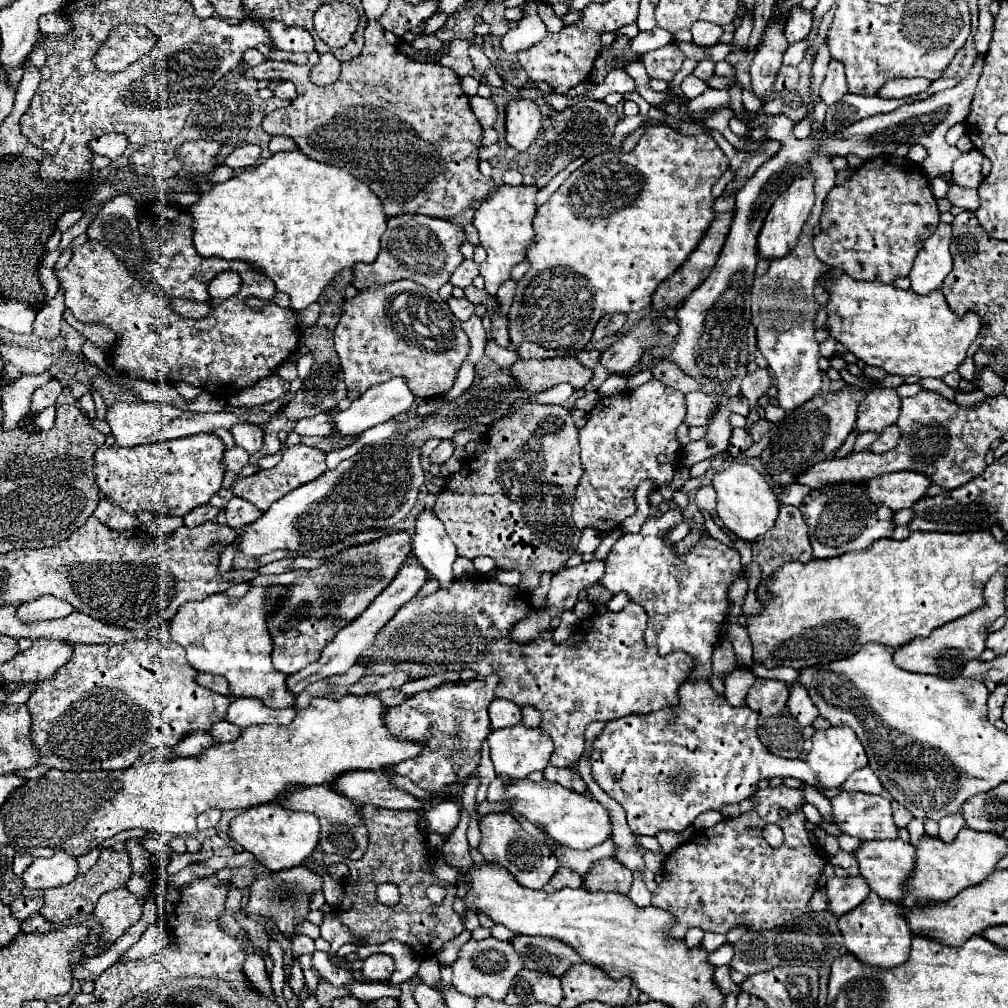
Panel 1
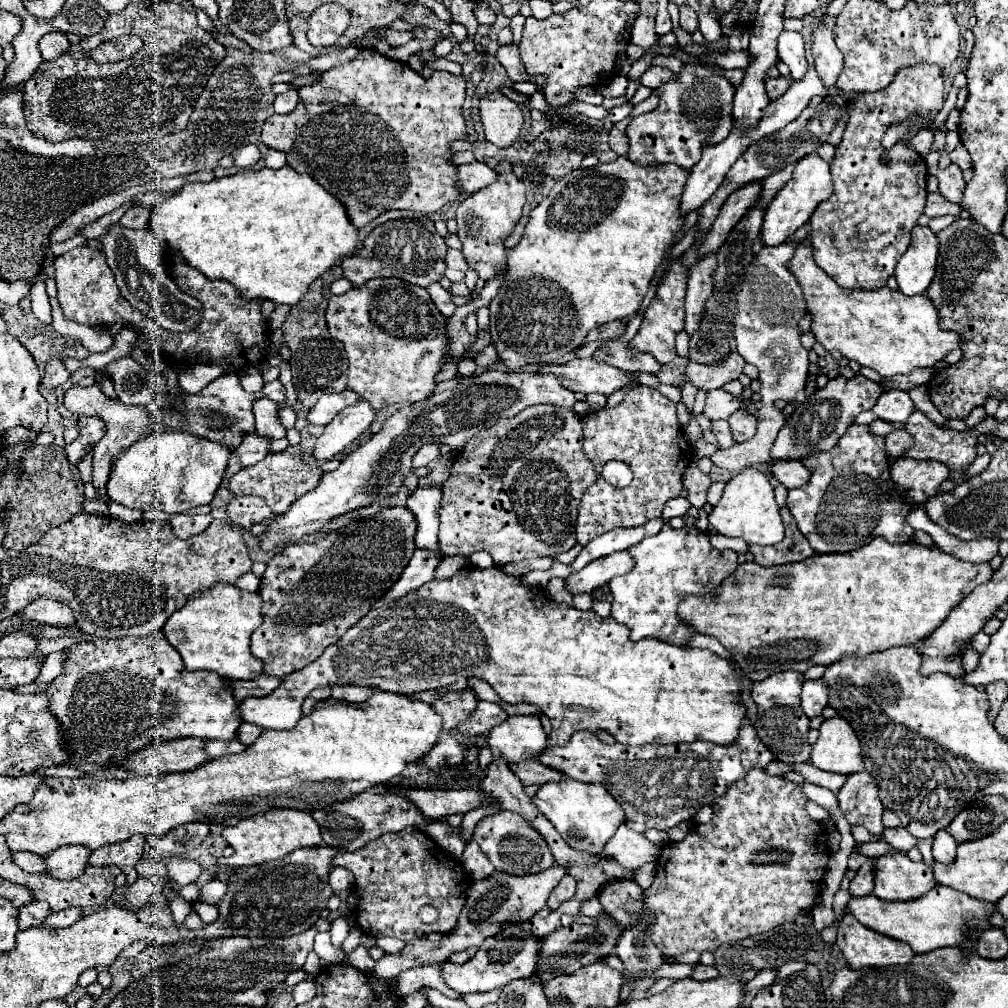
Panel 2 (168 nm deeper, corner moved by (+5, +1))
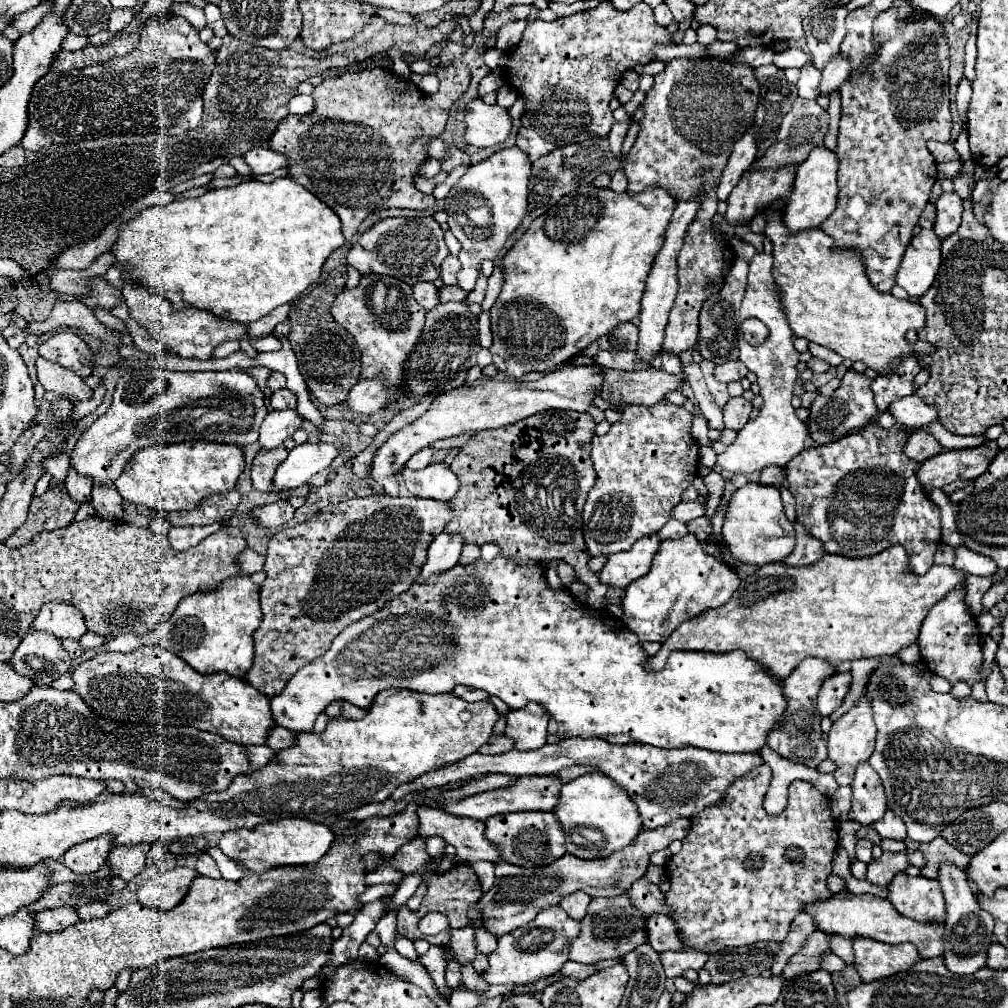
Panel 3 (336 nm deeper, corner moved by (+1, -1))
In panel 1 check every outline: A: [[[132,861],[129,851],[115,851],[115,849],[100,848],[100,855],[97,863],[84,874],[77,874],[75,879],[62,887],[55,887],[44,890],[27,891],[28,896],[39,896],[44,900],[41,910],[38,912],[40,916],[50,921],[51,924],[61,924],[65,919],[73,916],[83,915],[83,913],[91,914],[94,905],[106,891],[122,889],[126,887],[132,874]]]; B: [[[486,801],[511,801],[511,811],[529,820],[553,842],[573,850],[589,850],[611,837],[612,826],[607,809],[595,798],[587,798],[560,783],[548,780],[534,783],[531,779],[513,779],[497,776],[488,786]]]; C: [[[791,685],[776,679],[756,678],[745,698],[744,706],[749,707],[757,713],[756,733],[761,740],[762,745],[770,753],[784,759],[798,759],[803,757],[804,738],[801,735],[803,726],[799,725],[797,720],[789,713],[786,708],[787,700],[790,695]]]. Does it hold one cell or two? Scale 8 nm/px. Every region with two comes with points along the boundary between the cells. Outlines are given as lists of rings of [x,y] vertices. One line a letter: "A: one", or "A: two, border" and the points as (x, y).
A: one
B: one
C: one

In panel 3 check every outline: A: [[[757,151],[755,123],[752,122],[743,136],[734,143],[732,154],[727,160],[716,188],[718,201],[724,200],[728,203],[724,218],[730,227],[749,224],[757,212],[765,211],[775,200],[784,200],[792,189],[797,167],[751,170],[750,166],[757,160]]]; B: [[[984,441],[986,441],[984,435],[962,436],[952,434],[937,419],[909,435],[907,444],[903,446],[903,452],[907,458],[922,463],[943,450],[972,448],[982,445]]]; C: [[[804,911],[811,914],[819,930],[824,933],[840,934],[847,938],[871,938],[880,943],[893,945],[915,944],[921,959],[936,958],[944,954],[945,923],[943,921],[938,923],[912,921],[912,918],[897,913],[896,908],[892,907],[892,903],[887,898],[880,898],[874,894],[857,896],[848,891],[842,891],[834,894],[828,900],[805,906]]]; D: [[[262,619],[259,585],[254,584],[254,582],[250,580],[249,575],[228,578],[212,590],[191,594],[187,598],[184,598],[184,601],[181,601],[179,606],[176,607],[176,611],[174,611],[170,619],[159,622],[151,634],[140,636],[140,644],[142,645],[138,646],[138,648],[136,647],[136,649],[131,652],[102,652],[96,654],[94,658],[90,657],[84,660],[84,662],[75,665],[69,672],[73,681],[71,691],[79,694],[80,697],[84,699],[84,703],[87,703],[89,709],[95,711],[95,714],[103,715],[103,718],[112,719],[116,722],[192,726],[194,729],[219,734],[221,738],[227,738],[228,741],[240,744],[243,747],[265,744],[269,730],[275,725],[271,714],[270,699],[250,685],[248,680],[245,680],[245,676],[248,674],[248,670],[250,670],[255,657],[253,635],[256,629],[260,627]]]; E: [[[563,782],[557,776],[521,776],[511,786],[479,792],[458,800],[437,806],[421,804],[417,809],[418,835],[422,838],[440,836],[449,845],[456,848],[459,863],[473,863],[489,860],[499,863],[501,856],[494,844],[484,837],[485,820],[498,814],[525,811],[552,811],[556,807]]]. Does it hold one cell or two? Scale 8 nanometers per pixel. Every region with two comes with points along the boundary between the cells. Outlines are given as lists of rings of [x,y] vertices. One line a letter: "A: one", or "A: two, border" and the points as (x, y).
A: two, border (749, 169), (739, 178), (725, 201)
B: two, border (920, 428), (924, 428), (943, 449)
C: one
D: two, border (142, 645), (158, 645), (172, 651), (201, 673), (223, 671), (236, 677), (244, 678)
E: two, border (440, 805), (448, 813), (473, 817), (484, 821)

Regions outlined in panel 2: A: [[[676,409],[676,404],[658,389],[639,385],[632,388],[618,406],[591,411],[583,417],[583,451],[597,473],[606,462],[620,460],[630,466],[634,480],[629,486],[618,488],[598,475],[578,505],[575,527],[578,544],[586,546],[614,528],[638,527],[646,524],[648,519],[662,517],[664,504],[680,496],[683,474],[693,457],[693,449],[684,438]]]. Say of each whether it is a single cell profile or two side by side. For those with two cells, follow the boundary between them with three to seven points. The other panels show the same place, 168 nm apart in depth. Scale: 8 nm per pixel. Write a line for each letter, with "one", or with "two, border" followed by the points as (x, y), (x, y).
A: one

